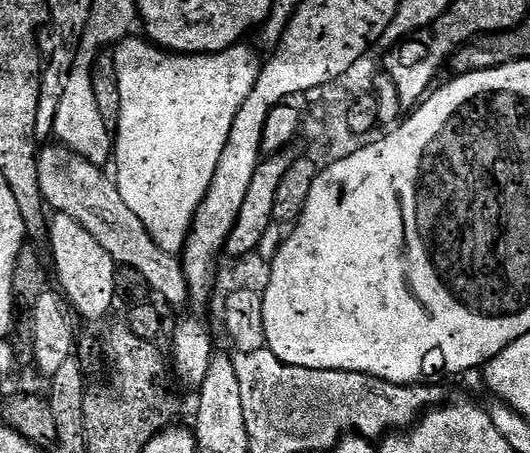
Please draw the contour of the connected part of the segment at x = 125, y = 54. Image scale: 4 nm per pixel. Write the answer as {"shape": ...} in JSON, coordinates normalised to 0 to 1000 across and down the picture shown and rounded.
{"shape":[[[238,82],[219,97],[221,159],[225,161],[225,276],[217,291],[217,360],[221,351],[221,386],[217,402],[232,444],[247,459],[247,470],[270,488],[277,514],[315,558],[340,565],[349,550],[349,534],[364,494],[368,470],[398,408],[398,391],[406,391],[406,364],[413,364],[413,344],[421,340],[421,320],[428,320],[428,302],[436,296],[436,276],[443,269],[443,249],[458,241],[458,223],[474,214],[474,196],[481,196],[481,179],[489,170],[496,146],[494,132],[485,132],[485,121],[464,99],[430,104],[425,113],[409,113],[402,121],[343,121],[304,110],[302,104],[275,91],[272,84],[251,86]]]}

